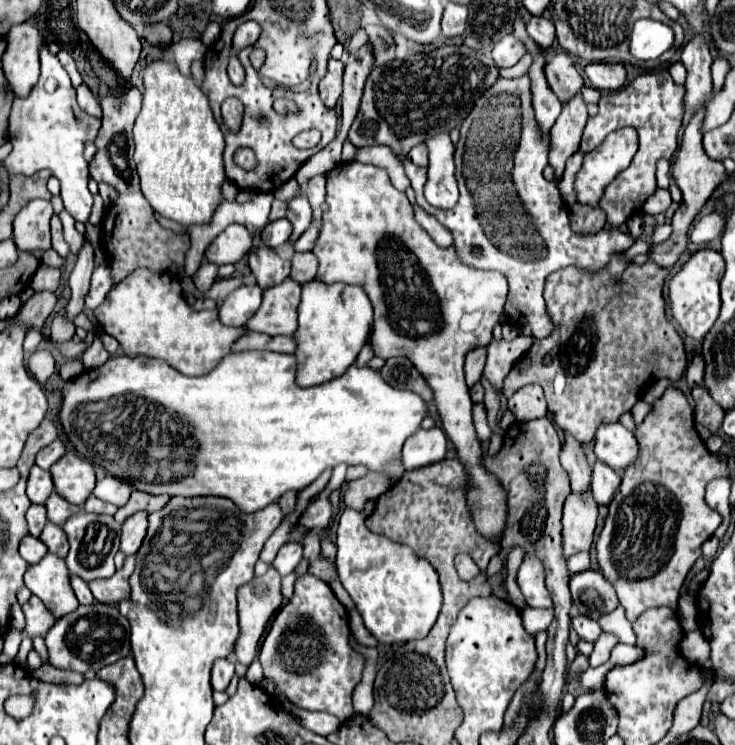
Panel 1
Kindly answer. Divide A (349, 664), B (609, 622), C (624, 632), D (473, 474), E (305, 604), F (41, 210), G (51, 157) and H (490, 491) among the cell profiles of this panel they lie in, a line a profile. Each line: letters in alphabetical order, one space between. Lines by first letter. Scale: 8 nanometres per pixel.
A E
B C
D H
F
G

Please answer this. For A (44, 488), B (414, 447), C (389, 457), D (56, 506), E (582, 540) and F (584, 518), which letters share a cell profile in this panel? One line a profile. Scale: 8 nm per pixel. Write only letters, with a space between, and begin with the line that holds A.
A
B
C
D
E F

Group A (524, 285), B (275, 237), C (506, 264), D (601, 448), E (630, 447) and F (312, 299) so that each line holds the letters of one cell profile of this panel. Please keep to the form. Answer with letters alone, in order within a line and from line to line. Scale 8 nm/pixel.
A C
B
D E
F

